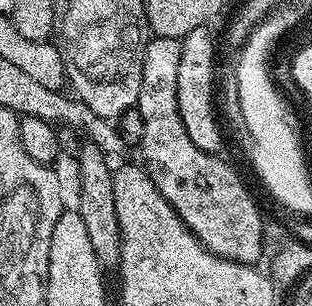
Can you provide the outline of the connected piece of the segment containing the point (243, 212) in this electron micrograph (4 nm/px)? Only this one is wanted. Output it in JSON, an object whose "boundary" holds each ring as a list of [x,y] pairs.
{"boundary":[[[153,36],[149,40],[142,63],[142,87],[135,104],[135,108],[140,110],[144,124],[138,149],[144,152],[143,160],[146,162],[150,179],[154,179],[166,203],[174,207],[182,223],[186,223],[188,230],[207,247],[210,253],[243,265],[256,265],[262,257],[265,218],[260,217],[260,209],[256,206],[251,191],[244,186],[243,179],[223,161],[223,156],[194,147],[190,135],[186,135],[182,115],[178,115],[178,59],[181,55],[182,47],[179,40],[158,36]]]}

